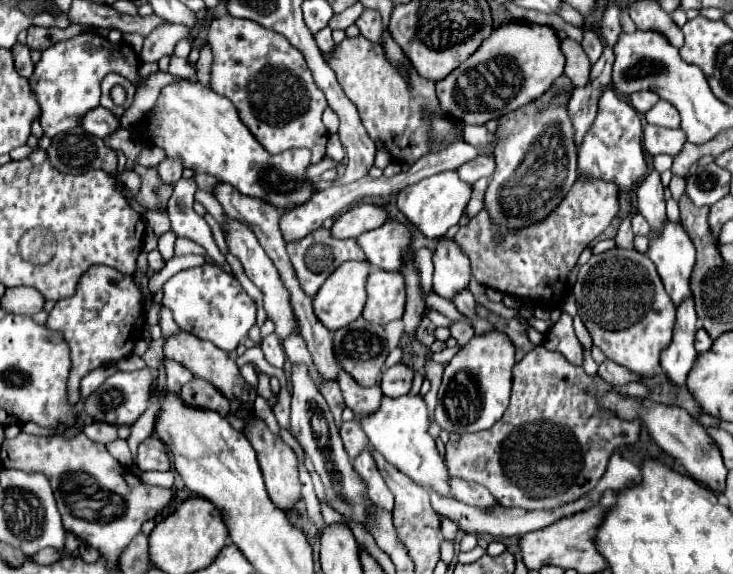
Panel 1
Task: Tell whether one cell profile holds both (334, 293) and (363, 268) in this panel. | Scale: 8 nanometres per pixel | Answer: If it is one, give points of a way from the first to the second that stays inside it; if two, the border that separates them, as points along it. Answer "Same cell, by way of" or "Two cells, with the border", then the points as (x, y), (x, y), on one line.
Same cell, by way of (348, 282)

